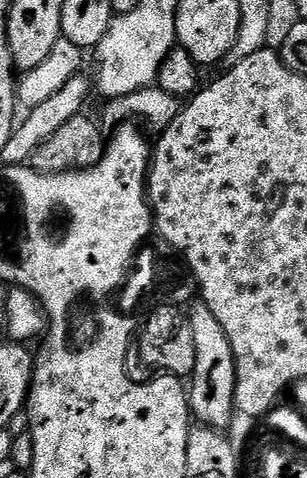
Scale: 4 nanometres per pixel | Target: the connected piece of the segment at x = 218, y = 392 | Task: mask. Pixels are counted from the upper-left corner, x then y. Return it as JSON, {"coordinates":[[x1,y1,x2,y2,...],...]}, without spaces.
{"coordinates":[[203,302,195,303,193,310,189,311,191,327,193,329,195,366,194,372,190,376,188,384,189,391,189,411,195,421,208,425,212,429,224,430,235,415,234,384,236,383,236,369,234,368,233,349,230,348,229,341,226,338,222,326,214,318,207,305]]}

